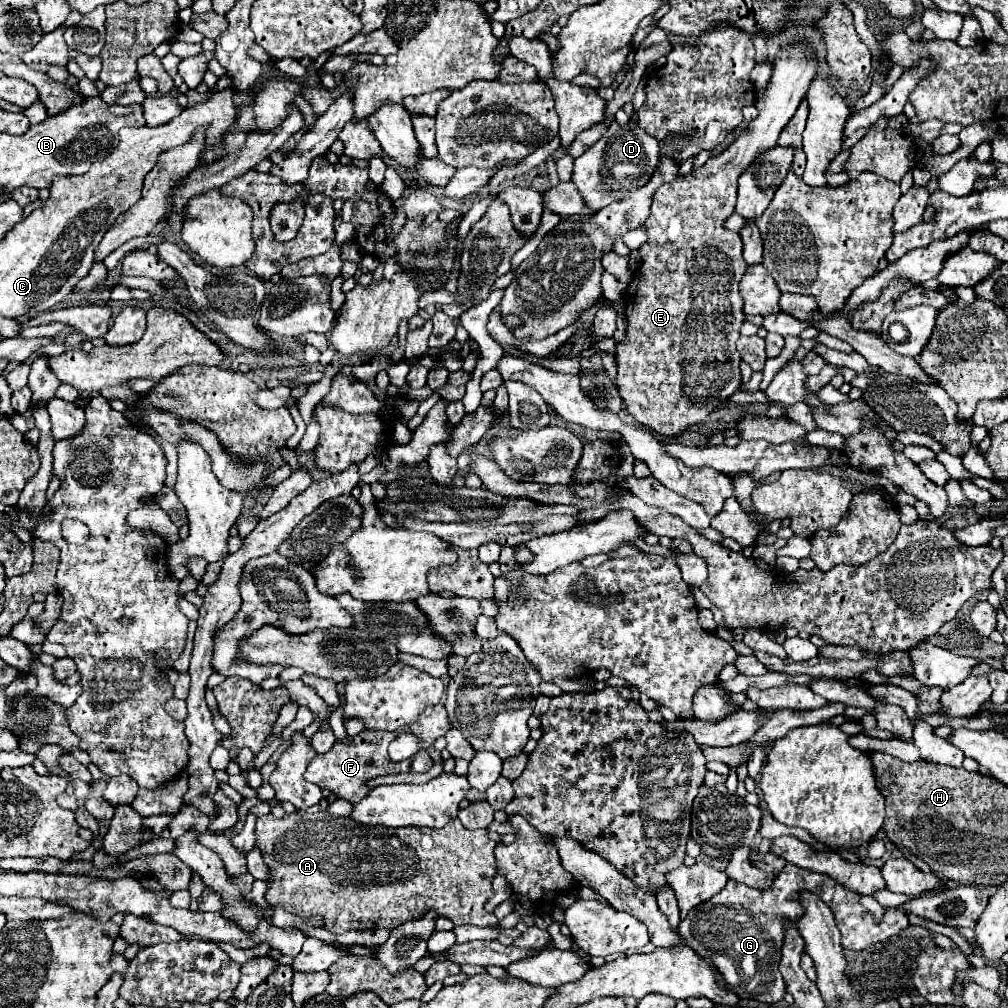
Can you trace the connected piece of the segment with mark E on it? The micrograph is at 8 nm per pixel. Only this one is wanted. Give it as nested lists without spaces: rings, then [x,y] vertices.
[[[794,45],[794,47],[788,47],[788,49],[780,49],[774,57],[774,69],[772,69],[772,77],[770,77],[770,83],[768,87],[764,89],[758,89],[756,91],[756,109],[758,109],[758,117],[754,121],[750,121],[750,125],[742,131],[742,135],[720,155],[716,157],[710,157],[702,167],[698,169],[692,169],[692,173],[684,175],[684,177],[676,177],[672,183],[664,183],[664,187],[660,187],[660,191],[656,191],[654,195],[654,203],[652,203],[652,213],[646,221],[646,233],[648,233],[648,239],[646,243],[638,249],[640,255],[642,255],[642,263],[640,263],[640,269],[634,273],[634,279],[630,281],[628,289],[626,289],[626,321],[628,321],[628,329],[626,329],[626,339],[620,341],[616,345],[616,361],[618,361],[618,377],[616,377],[616,385],[618,385],[618,391],[626,403],[626,409],[628,413],[634,417],[634,421],[644,427],[644,429],[654,429],[656,433],[660,435],[680,435],[682,431],[686,431],[686,427],[694,425],[694,423],[700,423],[702,419],[706,419],[710,415],[712,409],[716,409],[718,405],[722,405],[736,389],[738,385],[742,383],[742,377],[740,377],[740,369],[738,369],[738,363],[740,363],[740,355],[736,351],[736,339],[740,337],[740,327],[744,323],[744,301],[740,297],[740,291],[738,291],[738,283],[746,271],[746,261],[742,259],[742,239],[736,231],[726,231],[722,227],[722,223],[726,221],[726,217],[734,211],[734,203],[736,203],[736,189],[738,189],[738,177],[740,173],[744,171],[744,167],[748,167],[756,155],[760,151],[766,151],[768,147],[774,147],[776,145],[776,139],[780,135],[780,131],[786,127],[786,123],[792,119],[792,115],[796,113],[798,105],[802,103],[814,75],[816,75],[816,69],[818,69],[818,59],[814,55],[814,51],[806,49],[804,45]]]

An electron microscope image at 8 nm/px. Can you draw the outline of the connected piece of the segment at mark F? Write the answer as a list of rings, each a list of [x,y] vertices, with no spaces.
[[[362,731],[354,737],[338,739],[328,753],[316,755],[308,763],[304,779],[322,787],[322,789],[330,789],[340,799],[356,803],[356,799],[362,799],[364,795],[368,795],[366,783],[370,779],[392,773],[390,771],[392,761],[388,757],[388,745],[394,737],[396,737],[396,733],[392,733],[392,731]]]

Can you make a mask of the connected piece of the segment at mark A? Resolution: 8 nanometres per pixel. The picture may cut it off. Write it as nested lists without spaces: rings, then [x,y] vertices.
[[[310,811],[306,815],[284,815],[282,819],[276,819],[272,813],[262,815],[256,821],[256,847],[262,851],[262,857],[266,865],[270,867],[270,879],[268,879],[268,893],[270,893],[270,903],[274,907],[284,907],[288,913],[300,915],[300,917],[320,917],[324,921],[324,927],[334,933],[346,933],[352,929],[394,929],[402,925],[404,921],[418,919],[424,915],[428,909],[440,911],[442,917],[454,921],[456,925],[478,925],[478,927],[496,927],[498,919],[496,915],[488,913],[484,909],[486,901],[494,895],[492,891],[492,879],[496,875],[496,857],[494,857],[494,847],[496,841],[488,837],[488,829],[476,829],[470,831],[466,829],[458,819],[452,819],[446,827],[442,829],[428,829],[428,827],[398,827],[398,829],[388,829],[388,827],[364,827],[362,823],[352,823],[348,817],[334,817],[328,811]]]

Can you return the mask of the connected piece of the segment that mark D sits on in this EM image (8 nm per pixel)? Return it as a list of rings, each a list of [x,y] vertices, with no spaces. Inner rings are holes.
[[[614,119],[608,125],[606,133],[592,147],[588,147],[588,151],[584,151],[578,159],[574,159],[572,181],[576,183],[586,205],[596,213],[602,207],[624,199],[624,195],[628,195],[636,187],[648,183],[652,171],[656,171],[658,159],[660,159],[660,149],[658,141],[652,135],[648,135],[632,121],[620,125]]]

